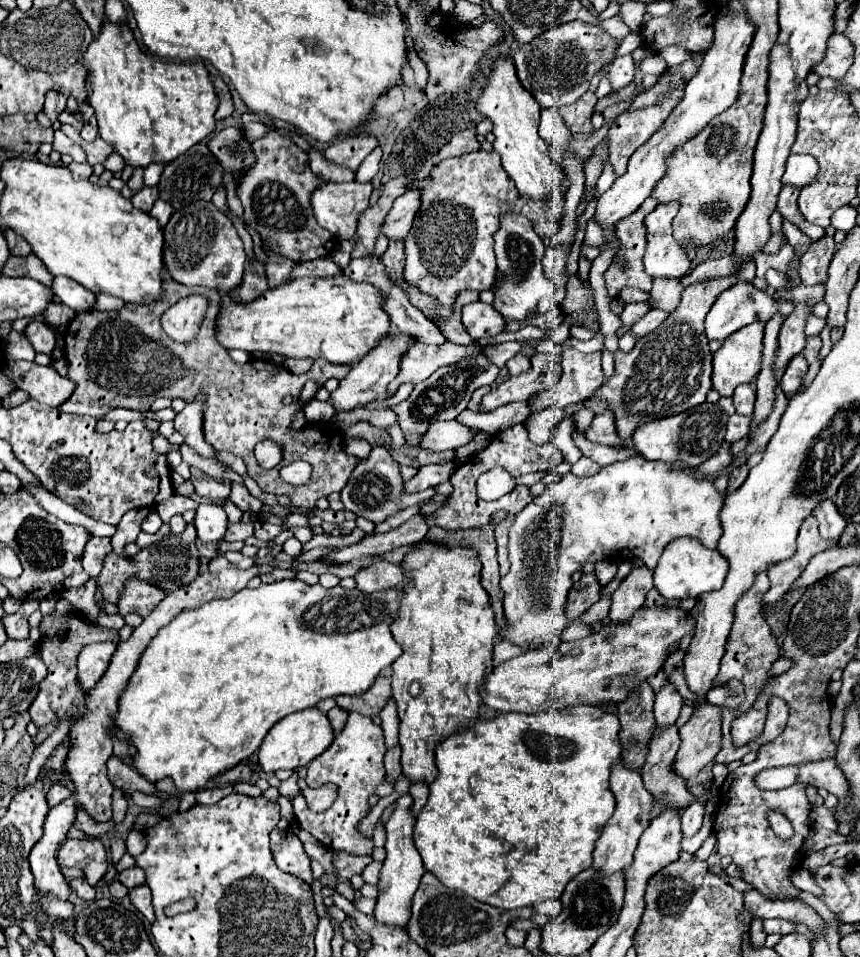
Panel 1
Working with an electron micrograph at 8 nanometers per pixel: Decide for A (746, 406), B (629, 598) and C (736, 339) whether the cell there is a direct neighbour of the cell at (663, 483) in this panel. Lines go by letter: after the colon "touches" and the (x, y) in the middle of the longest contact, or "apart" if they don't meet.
A: apart
B: touches (646, 566)
C: apart

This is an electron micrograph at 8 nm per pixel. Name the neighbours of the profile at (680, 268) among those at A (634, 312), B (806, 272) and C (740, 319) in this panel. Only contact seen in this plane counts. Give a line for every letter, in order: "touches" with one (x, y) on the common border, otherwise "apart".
A: apart
B: apart
C: apart

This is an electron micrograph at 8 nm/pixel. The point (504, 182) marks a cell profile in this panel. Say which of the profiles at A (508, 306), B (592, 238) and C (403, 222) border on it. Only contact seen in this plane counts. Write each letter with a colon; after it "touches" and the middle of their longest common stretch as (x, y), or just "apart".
A: touches (499, 227)
B: apart
C: touches (414, 216)

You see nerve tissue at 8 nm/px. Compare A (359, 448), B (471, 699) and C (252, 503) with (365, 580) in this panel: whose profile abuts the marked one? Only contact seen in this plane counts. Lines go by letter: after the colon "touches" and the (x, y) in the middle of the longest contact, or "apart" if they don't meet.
A: apart
B: touches (405, 575)
C: apart

